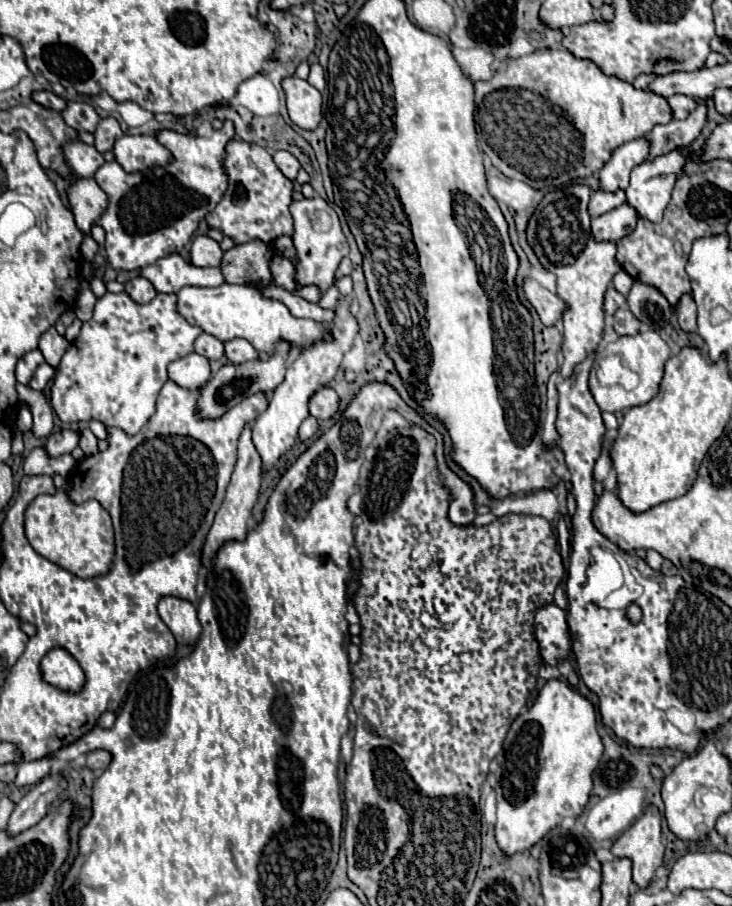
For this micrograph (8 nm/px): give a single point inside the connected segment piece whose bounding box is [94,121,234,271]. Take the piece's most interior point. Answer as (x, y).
(150, 215)

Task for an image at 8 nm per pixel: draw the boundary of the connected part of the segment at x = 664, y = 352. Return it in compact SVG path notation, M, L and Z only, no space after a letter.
M640 331L636 335L617 336L604 333L597 348L596 361L590 371L590 389L602 411L618 413L648 403L656 393L664 375L664 363L670 357L668 345L656 331Z

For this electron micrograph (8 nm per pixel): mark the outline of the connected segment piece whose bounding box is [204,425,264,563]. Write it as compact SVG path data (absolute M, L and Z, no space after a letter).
M246 425L242 435L240 435L240 443L238 443L238 463L236 463L236 469L232 473L232 481L228 485L228 491L226 491L226 497L224 497L224 503L220 507L220 511L216 513L216 519L214 519L214 525L208 533L208 539L206 539L206 545L204 545L204 563L206 563L206 557L212 557L218 547L226 541L242 541L248 533L246 529L246 519L250 517L250 511L256 503L256 497L258 497L258 491L260 491L260 483L262 483L262 461L260 461L260 455L256 453L256 447L252 443L252 425Z

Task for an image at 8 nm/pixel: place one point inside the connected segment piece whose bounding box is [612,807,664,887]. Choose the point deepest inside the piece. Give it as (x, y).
(642, 843)

